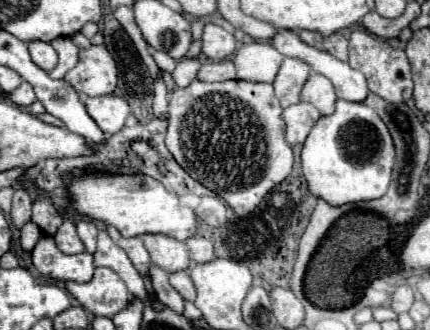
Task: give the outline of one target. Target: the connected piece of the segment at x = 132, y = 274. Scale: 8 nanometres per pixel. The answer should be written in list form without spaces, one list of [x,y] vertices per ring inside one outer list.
[[[107,231],[99,233],[97,251],[95,251],[95,261],[93,263],[97,267],[109,267],[109,269],[113,269],[125,281],[125,285],[131,291],[133,299],[147,301],[149,291],[145,289],[145,283],[139,277],[139,271],[131,265],[127,253],[111,241],[111,237],[107,235]]]

